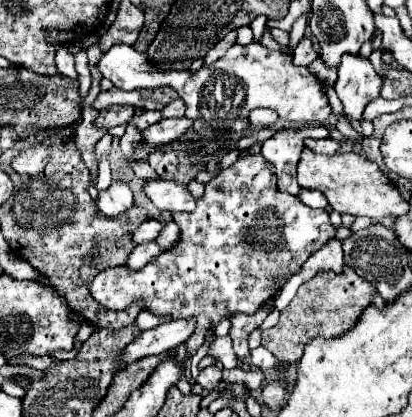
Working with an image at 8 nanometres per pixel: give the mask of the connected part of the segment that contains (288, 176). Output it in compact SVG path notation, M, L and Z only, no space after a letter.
M318 125L316 127L305 128L305 130L279 130L273 138L269 138L261 146L261 156L271 162L275 168L277 176L277 188L287 194L297 194L299 184L297 184L297 162L303 152L303 140L318 134L318 139L329 137L326 127Z

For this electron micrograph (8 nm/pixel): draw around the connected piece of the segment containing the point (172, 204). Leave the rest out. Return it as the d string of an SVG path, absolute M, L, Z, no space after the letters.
M149 180L145 184L145 192L151 202L169 212L191 212L195 210L195 198L187 190L187 186L177 184L173 180Z

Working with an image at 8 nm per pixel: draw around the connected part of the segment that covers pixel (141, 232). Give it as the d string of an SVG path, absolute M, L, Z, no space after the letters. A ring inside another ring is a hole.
M147 220L139 226L139 230L133 234L133 242L143 244L143 242L151 242L157 238L157 234L163 230L163 224L159 220Z

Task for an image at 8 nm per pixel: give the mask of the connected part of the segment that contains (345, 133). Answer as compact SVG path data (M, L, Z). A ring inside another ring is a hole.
M343 116L335 122L335 128L341 132L341 136L343 136L343 138L349 138L349 140L361 140L361 136L353 130L353 126L349 124L349 120L347 120L347 118L343 118Z

